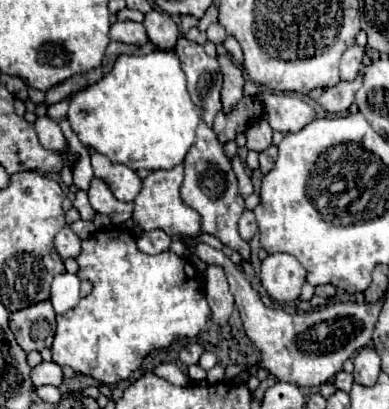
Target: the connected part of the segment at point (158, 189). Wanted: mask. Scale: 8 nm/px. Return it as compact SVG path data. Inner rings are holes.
M178 164L172 170L154 170L148 178L142 180L142 190L134 198L132 220L140 226L140 230L164 230L166 234L188 234L196 238L200 234L200 216L182 204L180 200L180 184L184 178L184 166Z

